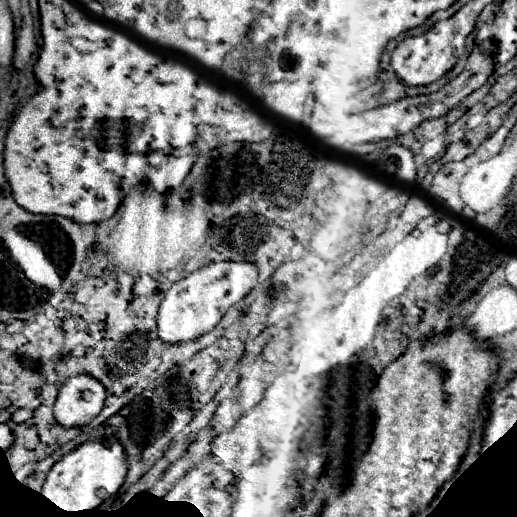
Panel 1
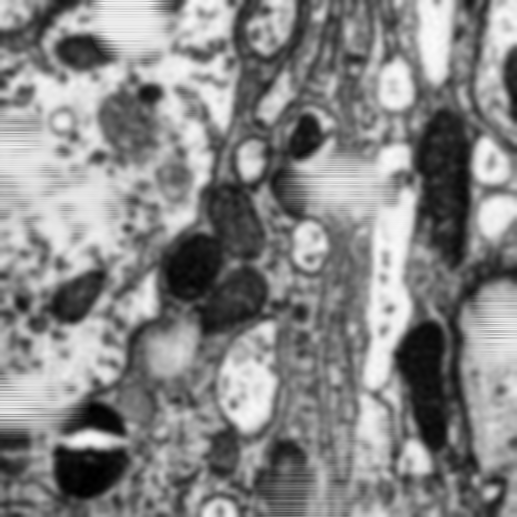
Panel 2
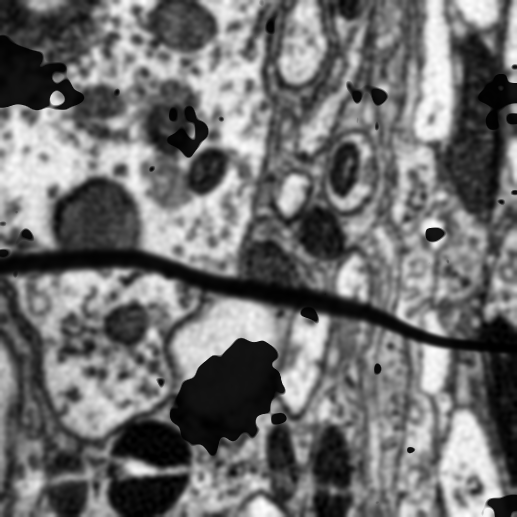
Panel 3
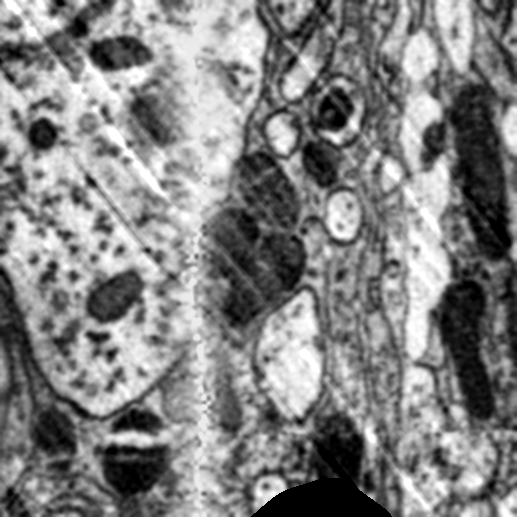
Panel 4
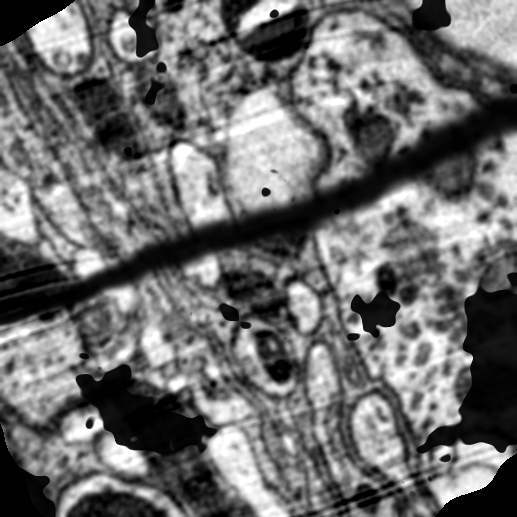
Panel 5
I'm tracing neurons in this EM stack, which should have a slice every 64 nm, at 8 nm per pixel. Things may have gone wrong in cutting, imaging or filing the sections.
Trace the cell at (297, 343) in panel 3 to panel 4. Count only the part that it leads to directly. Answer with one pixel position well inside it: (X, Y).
(290, 358)

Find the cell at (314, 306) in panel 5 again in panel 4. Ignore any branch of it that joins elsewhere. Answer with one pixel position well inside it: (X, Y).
(281, 132)

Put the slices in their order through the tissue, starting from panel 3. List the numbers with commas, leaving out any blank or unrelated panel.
3, 5, 1, 2, 4

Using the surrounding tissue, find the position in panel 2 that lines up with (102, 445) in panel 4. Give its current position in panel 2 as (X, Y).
(58, 444)

